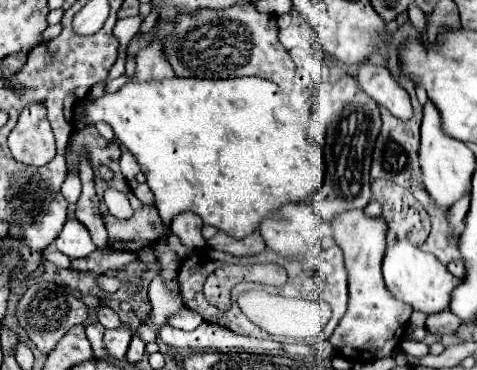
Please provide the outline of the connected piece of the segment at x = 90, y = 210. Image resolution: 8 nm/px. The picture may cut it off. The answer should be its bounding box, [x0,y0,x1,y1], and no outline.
[76,161,108,251]

